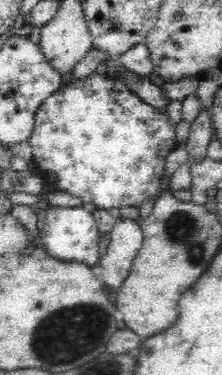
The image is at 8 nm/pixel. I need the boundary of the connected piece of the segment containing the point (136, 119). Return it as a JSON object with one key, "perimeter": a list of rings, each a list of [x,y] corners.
{"perimeter":[[[91,71],[83,79],[71,79],[67,85],[53,91],[53,95],[49,95],[37,107],[27,141],[33,147],[37,173],[45,175],[53,189],[67,191],[73,197],[79,197],[83,203],[91,203],[103,211],[113,207],[139,207],[153,197],[161,187],[167,155],[179,147],[175,123],[169,121],[165,111],[141,101],[125,87],[121,79],[99,75],[97,71]]]}

